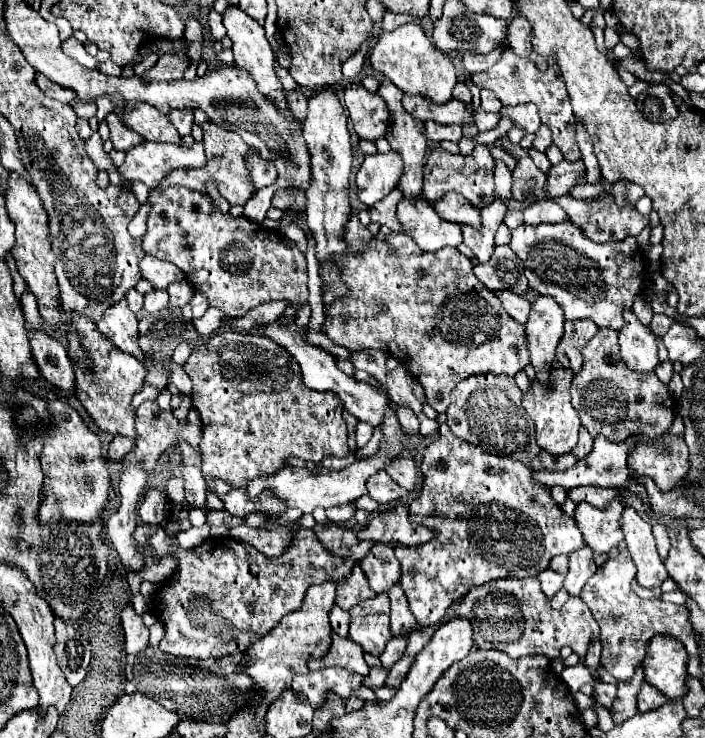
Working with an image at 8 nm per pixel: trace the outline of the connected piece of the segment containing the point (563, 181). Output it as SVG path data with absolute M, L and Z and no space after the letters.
M579 159L575 163L569 161L561 161L559 165L551 167L547 173L547 195L555 197L555 195L567 195L569 189L573 189L575 185L579 185L579 179L585 177L585 163Z

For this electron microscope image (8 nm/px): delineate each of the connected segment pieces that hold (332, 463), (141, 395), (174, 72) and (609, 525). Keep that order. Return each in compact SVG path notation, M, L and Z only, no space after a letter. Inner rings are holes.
M350 451L349 455L344 458L338 458L333 455L329 455L329 457L325 457L322 461L322 466L326 468L330 468L333 470L341 470L345 467L348 467L353 462L355 462L354 452Z
M146 386L139 393L134 395L131 405L133 409L140 406L141 402L145 400L155 400L158 395L166 388L161 388L157 386Z
M161 55L159 61L147 69L139 79L141 81L177 81L183 77L183 69L189 65L185 55Z
M611 501L607 509L597 509L589 503L579 503L575 509L575 521L583 533L585 543L593 549L595 555L607 553L623 539L621 531L623 505Z

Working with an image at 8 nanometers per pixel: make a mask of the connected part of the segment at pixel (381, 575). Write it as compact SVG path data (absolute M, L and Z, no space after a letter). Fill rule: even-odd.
M373 545L373 549L359 563L365 571L369 585L375 593L387 593L391 585L395 585L401 577L399 561L389 545Z

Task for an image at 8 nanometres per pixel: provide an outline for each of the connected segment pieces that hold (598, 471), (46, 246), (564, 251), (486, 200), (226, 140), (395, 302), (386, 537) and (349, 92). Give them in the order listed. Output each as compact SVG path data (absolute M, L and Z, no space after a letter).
M595 437L595 443L593 443L593 449L587 457L579 459L573 469L565 469L565 471L533 471L533 477L535 481L539 481L541 485L547 485L547 489L555 487L555 485L561 485L563 489L573 489L573 487L579 487L579 485L599 485L599 487L615 487L615 489L625 489L629 491L631 495L639 497L643 501L643 507L645 507L645 513L651 515L651 505L649 505L649 499L647 499L647 491L643 489L641 483L633 481L631 475L625 475L625 467L627 467L627 459L631 455L631 451L635 449L635 445L641 441L641 437L627 437L627 441L621 441L621 443L613 443L613 441L607 441L607 437Z
M9 173L9 177L7 177L5 201L7 201L9 219L15 223L15 237L17 237L17 241L11 249L11 255L17 263L17 269L19 269L21 277L25 279L27 287L37 297L39 313L41 313L43 321L47 323L49 331L55 331L55 329L59 331L61 325L63 325L63 317L57 313L59 285L57 285L57 277L55 277L55 271L53 271L55 255L51 251L49 225L47 225L47 213L43 209L43 203L39 199L35 187L29 181L23 181L23 177L15 177L15 173Z
M571 221L537 227L519 225L511 231L509 247L523 261L529 287L555 297L565 311L565 319L591 319L595 325L619 329L623 311L633 305L647 281L647 267L643 267L643 253L635 237L595 243Z
M475 145L471 155L451 155L447 151L443 151L441 147L429 153L429 161L423 167L423 199L429 201L439 201L439 197L443 197L443 193L447 191L457 191L461 193L465 199L469 199L473 205L477 205L479 209L491 205L495 191L493 191L493 165L495 159L491 157L487 145Z
M213 121L203 123L203 131L205 131L205 153L207 153L207 163L199 169L175 169L173 173L169 173L163 181L161 181L161 189L169 187L169 185L183 185L187 189L195 189L199 193L207 193L207 185L213 183L217 187L217 191L229 201L229 205L245 205L253 193L257 193L255 185L251 185L249 181L249 173L247 173L247 151L245 151L245 141L235 133L235 131L227 131L219 125L215 125Z
M393 233L393 247L387 241L377 241L371 239L367 245L367 251L361 253L351 253L347 251L347 257L343 257L343 261L339 261L339 265L343 265L343 281L347 281L347 287L351 289L351 297L347 297L347 301L335 301L335 305L331 305L331 309L325 309L325 323L323 323L323 333L337 345L347 347L349 351L361 351L361 349L381 349L387 355L395 357L397 361L401 361L401 365L411 373L413 379L417 379L427 395L427 403L437 411L437 413L445 413L449 407L449 393L451 389L459 383L465 381L471 375L477 373L497 373L497 375L515 375L517 371L521 371L527 363L527 335L525 335L525 325L519 325L517 321L513 321L499 305L499 299L481 283L477 281L477 277L473 275L473 265L471 261L459 253L459 249L455 247L443 247L441 251L435 253L425 253L421 251L415 241L403 233Z
M397 503L383 513L375 515L369 525L357 533L359 539L371 539L379 543L399 541L409 547L417 547L427 543L431 537L435 537L433 529L427 529L425 525L413 523L409 519L409 505Z
M347 83L343 101L359 139L375 141L389 127L389 109L377 93L369 93L361 83Z

